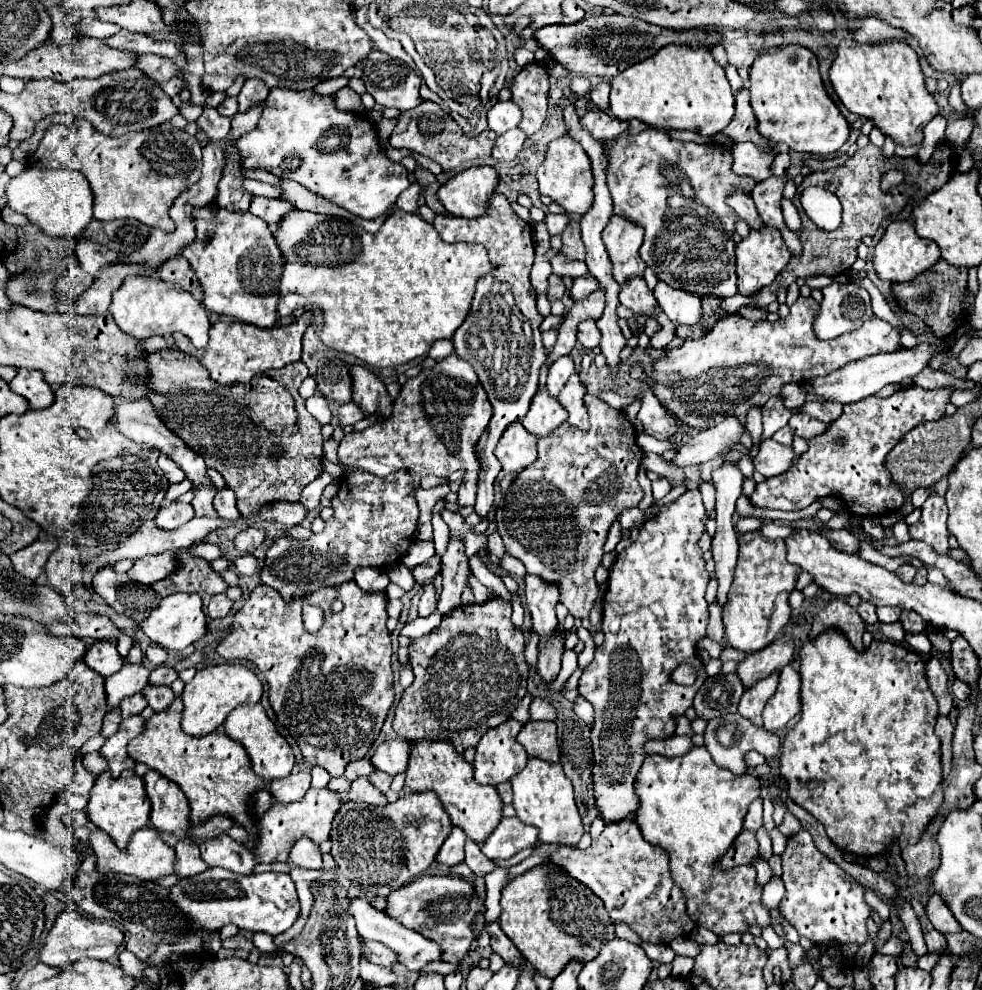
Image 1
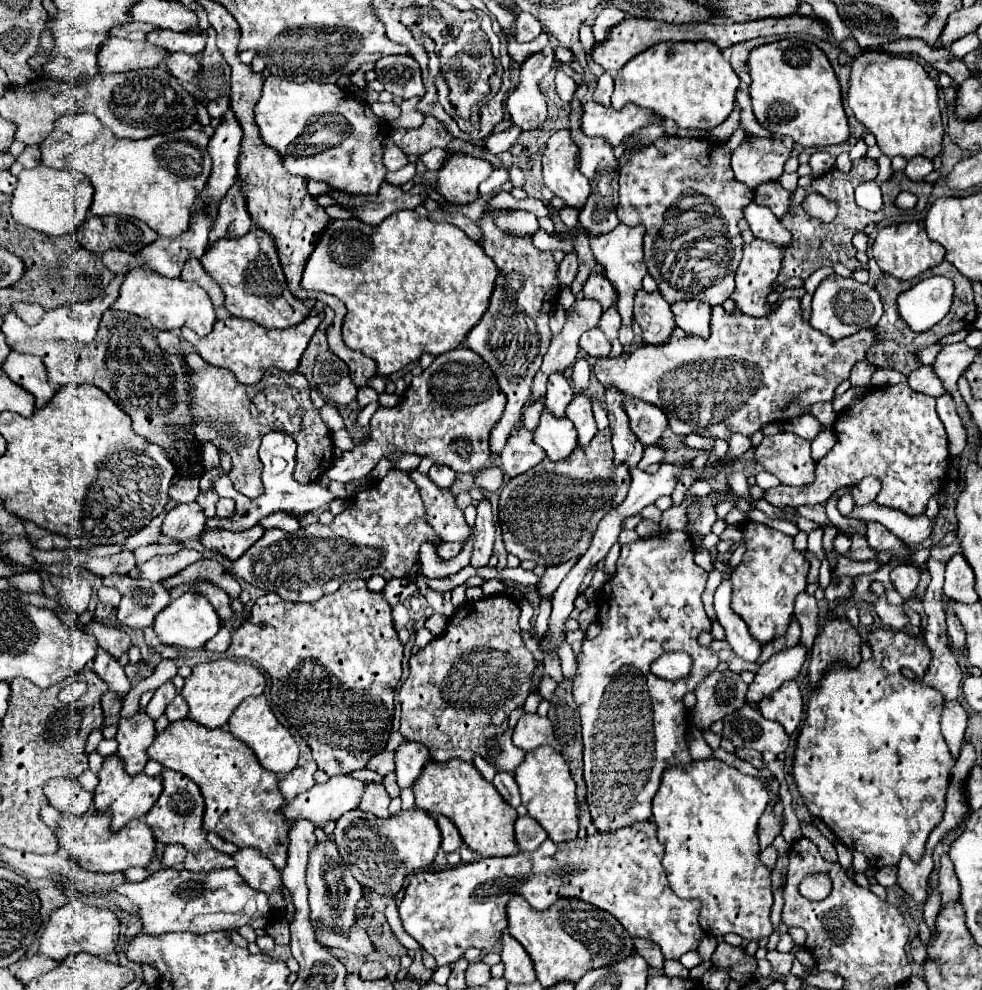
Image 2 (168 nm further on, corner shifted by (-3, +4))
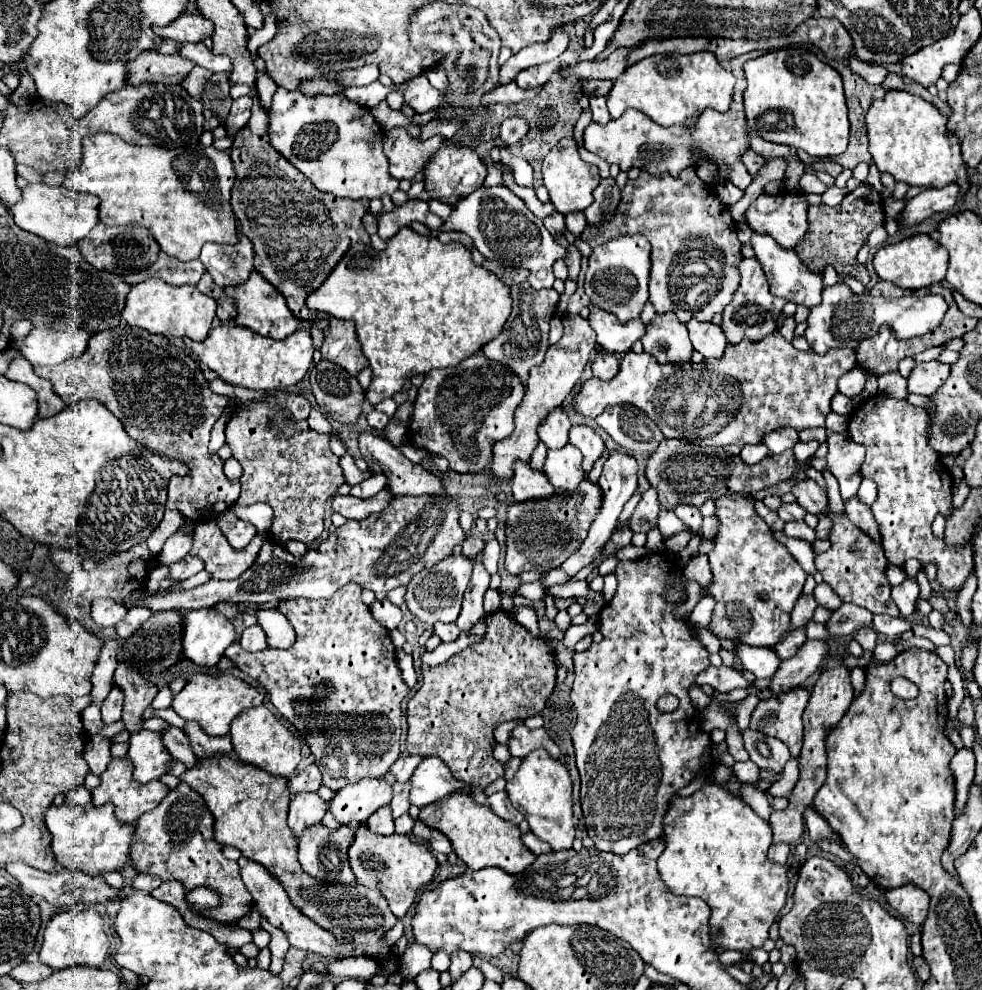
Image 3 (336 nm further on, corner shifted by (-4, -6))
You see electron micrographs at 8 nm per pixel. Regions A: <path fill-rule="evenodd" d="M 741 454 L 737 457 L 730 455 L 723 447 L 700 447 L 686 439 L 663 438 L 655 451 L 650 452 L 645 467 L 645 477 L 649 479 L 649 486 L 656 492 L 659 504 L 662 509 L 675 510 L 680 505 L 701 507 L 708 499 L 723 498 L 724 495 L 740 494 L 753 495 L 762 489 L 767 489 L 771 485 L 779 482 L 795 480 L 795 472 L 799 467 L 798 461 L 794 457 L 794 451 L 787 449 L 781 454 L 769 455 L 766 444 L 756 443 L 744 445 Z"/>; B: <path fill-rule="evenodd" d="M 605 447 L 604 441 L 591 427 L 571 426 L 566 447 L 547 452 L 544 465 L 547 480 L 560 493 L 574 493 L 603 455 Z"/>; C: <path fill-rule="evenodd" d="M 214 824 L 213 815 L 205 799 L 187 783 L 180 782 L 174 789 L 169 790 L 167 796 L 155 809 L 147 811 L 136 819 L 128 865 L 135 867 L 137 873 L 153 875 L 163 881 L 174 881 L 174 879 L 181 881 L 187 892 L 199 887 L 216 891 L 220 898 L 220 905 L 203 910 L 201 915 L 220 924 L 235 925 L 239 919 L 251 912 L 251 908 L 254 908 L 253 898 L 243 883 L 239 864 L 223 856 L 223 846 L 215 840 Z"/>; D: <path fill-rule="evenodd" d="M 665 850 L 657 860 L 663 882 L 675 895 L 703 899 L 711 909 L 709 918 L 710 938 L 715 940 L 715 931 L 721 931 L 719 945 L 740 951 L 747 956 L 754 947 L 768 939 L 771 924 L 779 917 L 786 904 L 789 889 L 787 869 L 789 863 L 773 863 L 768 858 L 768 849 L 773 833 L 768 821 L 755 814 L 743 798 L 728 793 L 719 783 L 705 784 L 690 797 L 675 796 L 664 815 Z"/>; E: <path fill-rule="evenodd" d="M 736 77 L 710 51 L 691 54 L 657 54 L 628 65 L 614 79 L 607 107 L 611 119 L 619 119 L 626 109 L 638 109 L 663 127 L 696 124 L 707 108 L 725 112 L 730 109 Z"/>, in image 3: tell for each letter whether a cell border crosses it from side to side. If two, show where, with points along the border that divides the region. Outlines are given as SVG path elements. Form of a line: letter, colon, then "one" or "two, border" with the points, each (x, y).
A: two, border (740, 455), (739, 457), (746, 464), (757, 462), (768, 455)
B: two, border (568, 444), (571, 444), (578, 450), (581, 455), (581, 466), (586, 473)
C: one
D: one
E: one

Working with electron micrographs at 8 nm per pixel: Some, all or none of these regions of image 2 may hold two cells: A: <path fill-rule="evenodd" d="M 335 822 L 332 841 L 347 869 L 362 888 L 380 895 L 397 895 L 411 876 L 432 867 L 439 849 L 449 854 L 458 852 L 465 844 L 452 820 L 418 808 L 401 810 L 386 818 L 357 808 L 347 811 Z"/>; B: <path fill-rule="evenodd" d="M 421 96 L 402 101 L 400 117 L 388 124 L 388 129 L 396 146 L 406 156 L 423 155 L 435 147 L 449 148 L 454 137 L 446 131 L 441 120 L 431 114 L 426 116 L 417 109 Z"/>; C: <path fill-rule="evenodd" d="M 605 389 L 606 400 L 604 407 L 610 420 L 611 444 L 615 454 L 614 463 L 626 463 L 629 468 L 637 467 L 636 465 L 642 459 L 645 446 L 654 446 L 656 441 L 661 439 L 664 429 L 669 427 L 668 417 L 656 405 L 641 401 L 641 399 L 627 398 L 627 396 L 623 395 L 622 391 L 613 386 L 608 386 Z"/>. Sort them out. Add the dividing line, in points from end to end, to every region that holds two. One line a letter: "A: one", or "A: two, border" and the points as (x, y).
A: two, border (434, 815), (440, 832), (439, 846), (441, 848)
B: two, border (425, 116), (420, 125), (397, 128), (391, 133)
C: two, border (627, 398), (623, 402), (623, 408), (627, 415), (630, 429), (645, 445)

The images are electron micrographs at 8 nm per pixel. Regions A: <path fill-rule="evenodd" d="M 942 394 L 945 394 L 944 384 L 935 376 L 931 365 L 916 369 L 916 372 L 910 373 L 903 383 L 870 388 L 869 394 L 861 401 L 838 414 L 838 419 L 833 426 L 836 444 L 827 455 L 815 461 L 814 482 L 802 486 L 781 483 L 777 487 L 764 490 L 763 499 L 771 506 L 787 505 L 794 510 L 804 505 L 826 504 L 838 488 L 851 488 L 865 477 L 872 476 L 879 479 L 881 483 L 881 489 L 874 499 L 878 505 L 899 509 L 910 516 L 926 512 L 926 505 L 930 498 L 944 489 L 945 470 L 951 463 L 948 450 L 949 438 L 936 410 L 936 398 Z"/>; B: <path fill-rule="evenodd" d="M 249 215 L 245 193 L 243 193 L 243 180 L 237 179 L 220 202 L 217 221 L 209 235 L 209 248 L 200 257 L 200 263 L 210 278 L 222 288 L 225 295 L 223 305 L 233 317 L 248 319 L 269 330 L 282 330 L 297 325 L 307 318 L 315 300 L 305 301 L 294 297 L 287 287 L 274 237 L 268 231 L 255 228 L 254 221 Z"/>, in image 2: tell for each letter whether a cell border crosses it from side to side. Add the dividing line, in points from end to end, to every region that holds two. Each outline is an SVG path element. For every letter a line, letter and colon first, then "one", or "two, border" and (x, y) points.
A: two, border (906, 380), (915, 390), (935, 398)
B: two, border (253, 228), (241, 235), (222, 236), (209, 244)

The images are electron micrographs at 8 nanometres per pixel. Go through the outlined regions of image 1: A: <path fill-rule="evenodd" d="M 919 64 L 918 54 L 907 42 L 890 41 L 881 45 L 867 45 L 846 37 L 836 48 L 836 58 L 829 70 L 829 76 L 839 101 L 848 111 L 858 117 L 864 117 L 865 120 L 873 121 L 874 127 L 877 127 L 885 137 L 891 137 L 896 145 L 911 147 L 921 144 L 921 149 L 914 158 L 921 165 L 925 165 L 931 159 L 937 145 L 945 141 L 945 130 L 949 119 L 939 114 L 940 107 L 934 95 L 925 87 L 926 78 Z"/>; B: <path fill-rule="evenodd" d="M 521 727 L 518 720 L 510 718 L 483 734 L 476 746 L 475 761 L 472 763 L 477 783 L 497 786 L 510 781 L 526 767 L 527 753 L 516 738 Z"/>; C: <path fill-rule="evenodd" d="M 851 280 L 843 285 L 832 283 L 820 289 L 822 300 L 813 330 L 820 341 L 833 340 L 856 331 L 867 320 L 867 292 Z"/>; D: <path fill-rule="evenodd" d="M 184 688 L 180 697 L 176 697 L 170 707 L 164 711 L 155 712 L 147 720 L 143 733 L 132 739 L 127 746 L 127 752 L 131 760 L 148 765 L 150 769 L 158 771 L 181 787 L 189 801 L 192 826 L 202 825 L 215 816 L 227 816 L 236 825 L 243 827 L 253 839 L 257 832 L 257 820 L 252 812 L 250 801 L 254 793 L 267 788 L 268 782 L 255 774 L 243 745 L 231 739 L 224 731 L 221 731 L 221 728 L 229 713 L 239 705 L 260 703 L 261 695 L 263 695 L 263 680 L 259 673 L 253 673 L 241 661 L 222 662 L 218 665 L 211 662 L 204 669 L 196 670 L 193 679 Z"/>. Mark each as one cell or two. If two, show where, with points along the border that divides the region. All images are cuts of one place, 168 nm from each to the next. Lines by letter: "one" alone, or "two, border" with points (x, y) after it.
A: two, border (938, 114), (923, 128), (921, 143)
B: one
C: one
D: two, border (180, 697), (183, 706), (181, 727), (184, 730), (193, 736), (220, 730)

